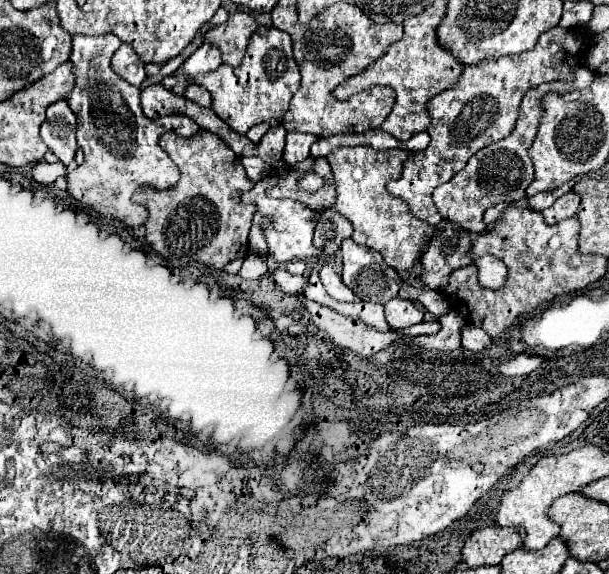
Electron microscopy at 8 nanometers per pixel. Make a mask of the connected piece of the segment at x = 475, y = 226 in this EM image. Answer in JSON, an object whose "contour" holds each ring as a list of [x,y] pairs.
{"contour":[[[579,65],[573,69],[571,81],[557,79],[557,81],[541,83],[541,85],[533,87],[531,91],[527,91],[521,105],[519,105],[519,119],[517,119],[513,131],[505,139],[479,149],[467,161],[463,171],[459,171],[451,181],[447,181],[445,185],[439,185],[433,191],[433,203],[437,205],[443,219],[451,219],[451,221],[459,223],[461,227],[465,227],[467,231],[483,233],[487,229],[487,225],[483,223],[483,211],[487,207],[497,205],[497,203],[511,203],[511,201],[523,199],[525,189],[533,181],[533,161],[529,159],[529,147],[535,139],[537,123],[541,121],[541,107],[539,107],[541,95],[545,95],[549,91],[569,93],[569,91],[587,87],[591,81],[593,81],[593,71],[589,71],[585,65]]]}

